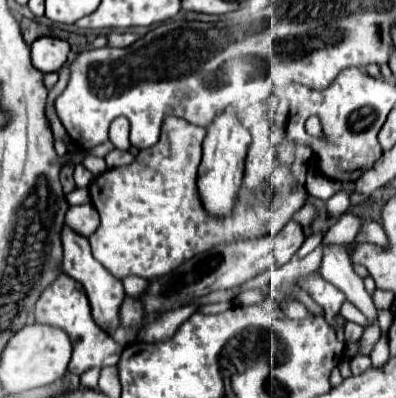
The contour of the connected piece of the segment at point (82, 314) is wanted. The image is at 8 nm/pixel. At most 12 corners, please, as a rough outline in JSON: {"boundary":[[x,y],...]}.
{"boundary":[[63,272],[35,322],[69,334],[69,372],[115,366],[123,348],[97,328],[81,284]]}

